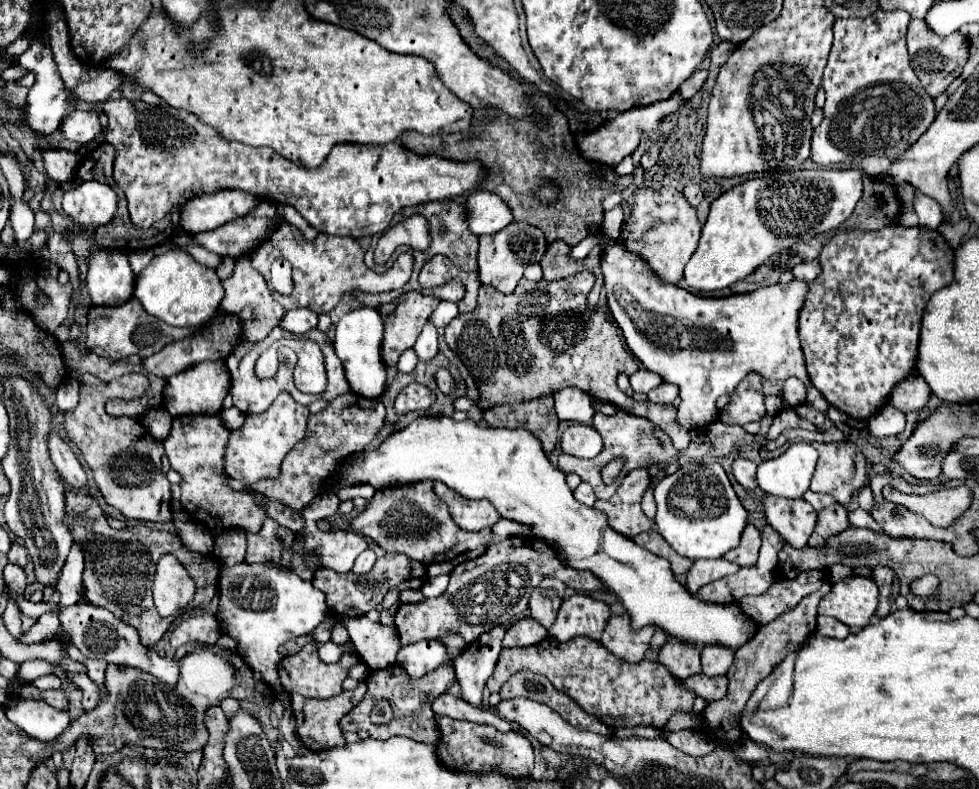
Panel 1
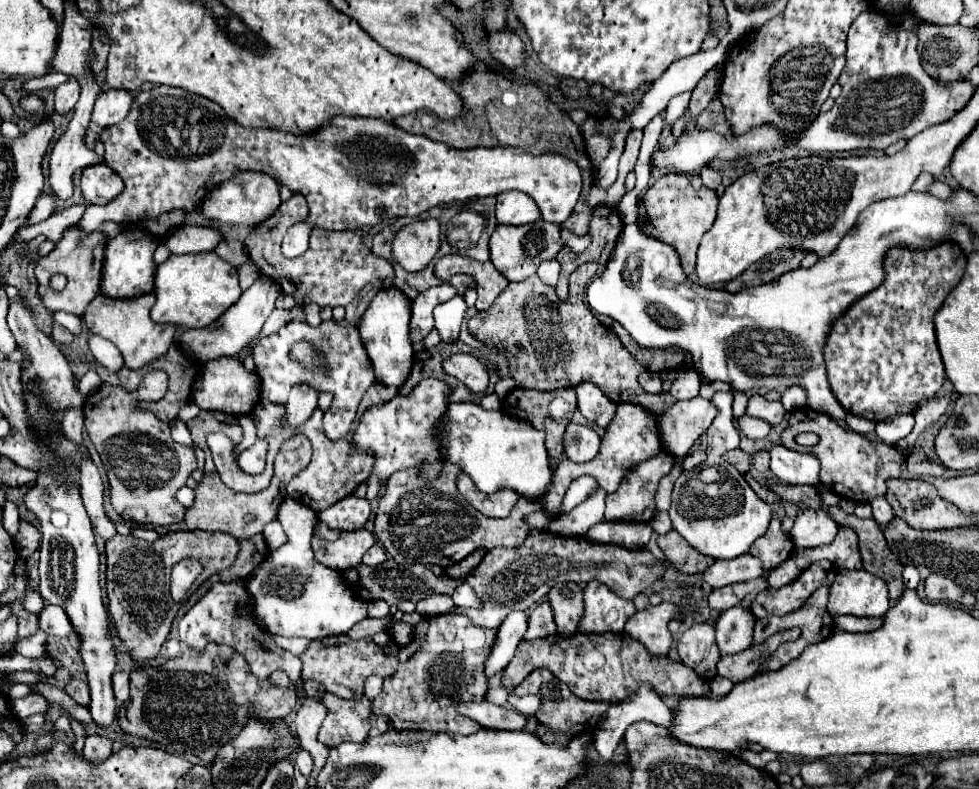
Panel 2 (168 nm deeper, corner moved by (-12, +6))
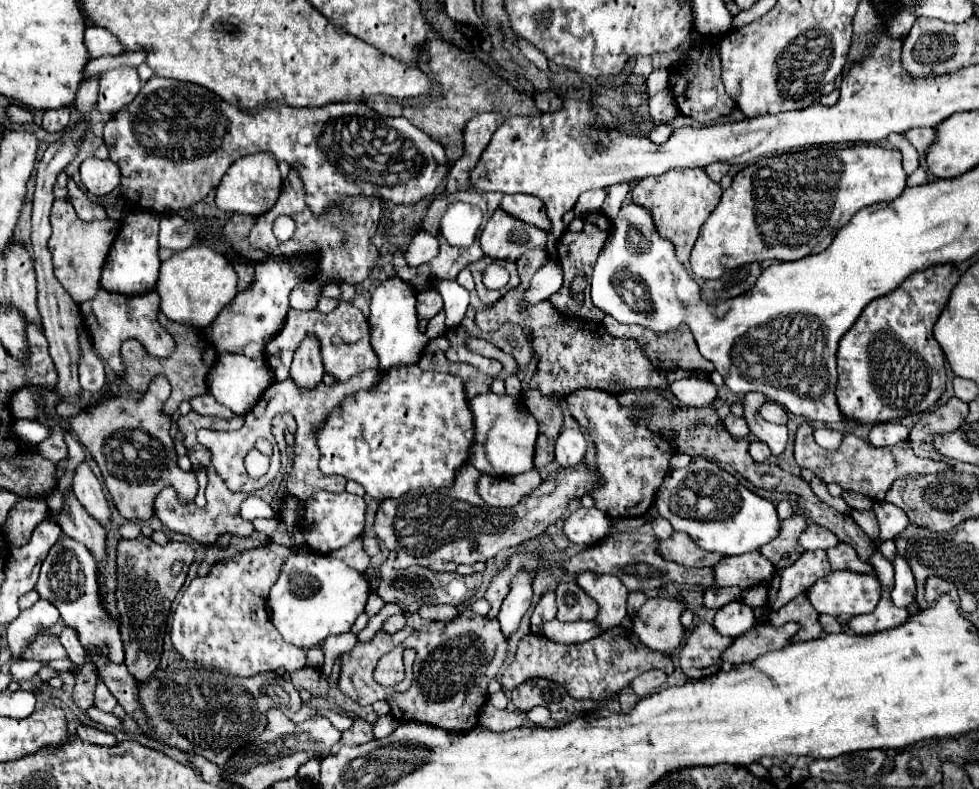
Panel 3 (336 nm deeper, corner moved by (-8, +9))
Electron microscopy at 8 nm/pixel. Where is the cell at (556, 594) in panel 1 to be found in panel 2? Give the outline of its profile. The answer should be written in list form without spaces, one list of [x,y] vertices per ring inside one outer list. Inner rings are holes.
[[[576,582],[556,584],[548,592],[548,600],[554,610],[556,626],[560,634],[574,634],[578,630],[580,618],[584,616],[584,598],[582,588]]]

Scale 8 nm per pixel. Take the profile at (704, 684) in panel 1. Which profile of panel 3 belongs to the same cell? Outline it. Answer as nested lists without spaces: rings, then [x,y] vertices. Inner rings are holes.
[[[756,623],[752,627],[752,631],[748,631],[748,635],[742,635],[740,639],[736,639],[724,653],[722,653],[722,661],[724,663],[732,663],[732,665],[740,665],[740,663],[752,663],[754,659],[758,659],[760,655],[768,653],[768,651],[776,651],[788,645],[788,639],[800,629],[798,623],[788,623],[782,627],[772,627],[766,623]]]

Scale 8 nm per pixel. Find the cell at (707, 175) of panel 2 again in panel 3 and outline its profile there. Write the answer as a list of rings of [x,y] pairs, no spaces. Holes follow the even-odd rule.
[[[714,163],[714,165],[704,167],[706,175],[708,175],[712,181],[716,181],[716,183],[718,183],[726,173],[728,173],[728,169],[730,169],[730,165],[724,165],[724,163]]]

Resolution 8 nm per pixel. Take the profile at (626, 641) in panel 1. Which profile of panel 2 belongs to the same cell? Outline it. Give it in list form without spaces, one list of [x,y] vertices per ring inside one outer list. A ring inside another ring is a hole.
[[[662,602],[658,606],[648,606],[642,612],[636,612],[626,622],[626,632],[642,642],[648,652],[656,656],[666,656],[672,646],[672,634],[668,630],[668,622],[680,614],[676,604]]]

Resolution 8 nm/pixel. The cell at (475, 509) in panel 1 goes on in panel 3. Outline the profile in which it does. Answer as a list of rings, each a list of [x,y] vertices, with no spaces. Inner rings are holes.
[[[530,471],[516,477],[494,477],[494,475],[482,475],[476,483],[478,495],[492,507],[514,507],[528,491],[540,485],[538,471]]]

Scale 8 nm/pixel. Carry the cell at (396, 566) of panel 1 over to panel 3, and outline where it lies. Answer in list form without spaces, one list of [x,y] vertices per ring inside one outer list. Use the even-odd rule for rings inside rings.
[[[382,563],[378,567],[374,567],[376,571],[376,579],[372,579],[366,573],[362,573],[362,577],[370,583],[370,589],[376,591],[384,601],[388,603],[400,603],[404,607],[404,611],[408,613],[416,613],[418,607],[422,605],[462,605],[466,601],[470,601],[472,597],[476,597],[476,589],[482,583],[482,573],[472,573],[472,575],[458,575],[458,573],[434,573],[430,569],[424,567],[408,567],[408,569],[394,569],[390,563]]]

